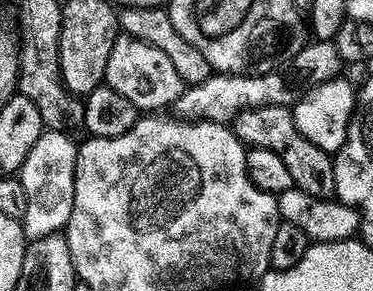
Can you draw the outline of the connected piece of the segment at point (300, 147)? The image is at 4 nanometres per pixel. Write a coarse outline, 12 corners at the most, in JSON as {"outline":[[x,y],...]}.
{"outline":[[285,105],[241,109],[232,129],[247,148],[288,164],[295,187],[334,194],[334,160],[296,128]]}

